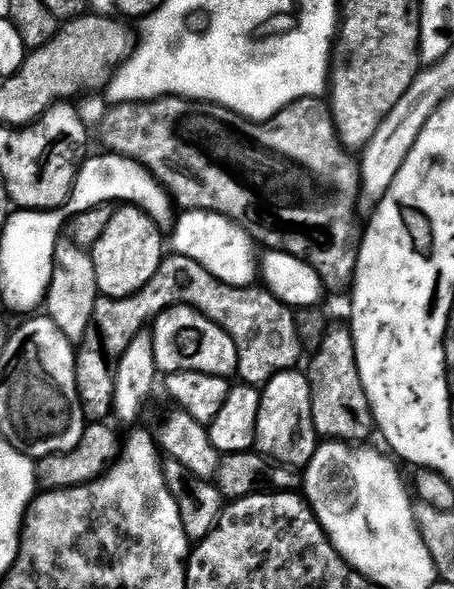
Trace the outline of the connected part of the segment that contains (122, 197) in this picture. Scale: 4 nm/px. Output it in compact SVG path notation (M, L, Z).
M104 152L102 156L87 157L82 163L79 173L76 175L74 186L72 187L71 194L61 208L60 212L63 217L71 218L79 213L85 213L86 210L93 209L94 206L111 204L129 204L137 208L143 209L151 218L154 223L159 226L161 233L169 233L175 227L176 216L173 212L174 209L171 197L155 178L149 174L136 160L128 159L125 156L120 156L116 153Z

